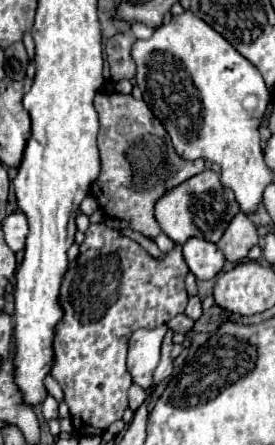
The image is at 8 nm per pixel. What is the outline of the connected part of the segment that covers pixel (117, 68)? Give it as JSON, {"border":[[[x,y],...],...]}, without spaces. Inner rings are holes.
{"border":[[[133,23],[129,31],[117,33],[105,43],[105,53],[111,69],[111,79],[117,83],[121,79],[133,79],[135,77],[135,61],[131,57],[131,45],[137,39],[147,39],[155,33],[155,27],[143,25],[143,23]]]}

